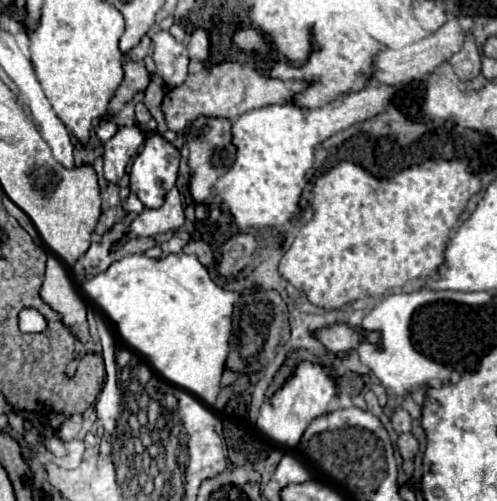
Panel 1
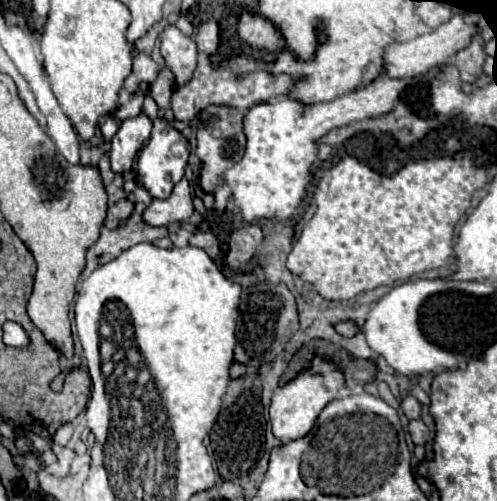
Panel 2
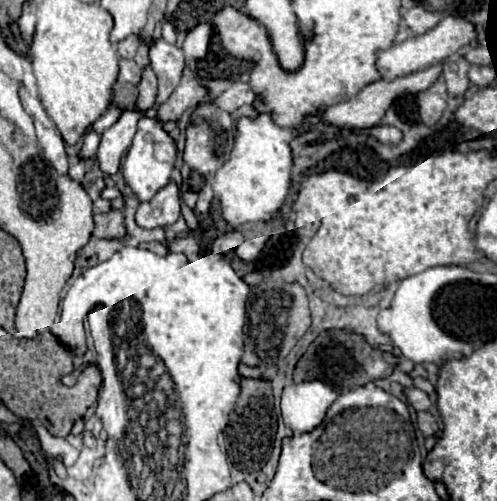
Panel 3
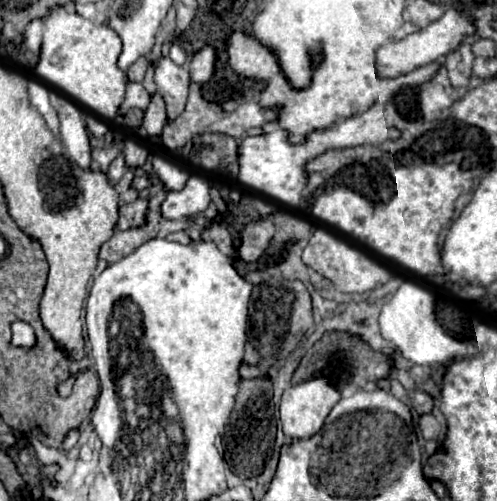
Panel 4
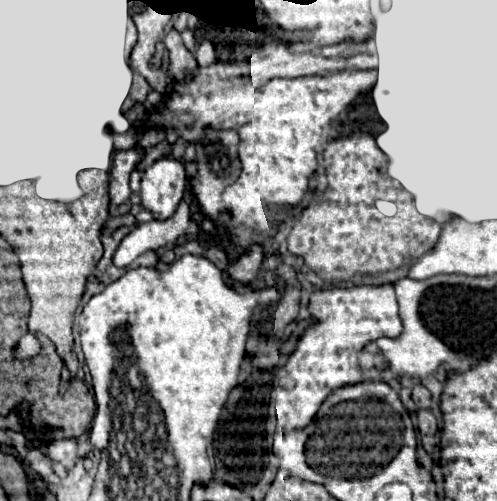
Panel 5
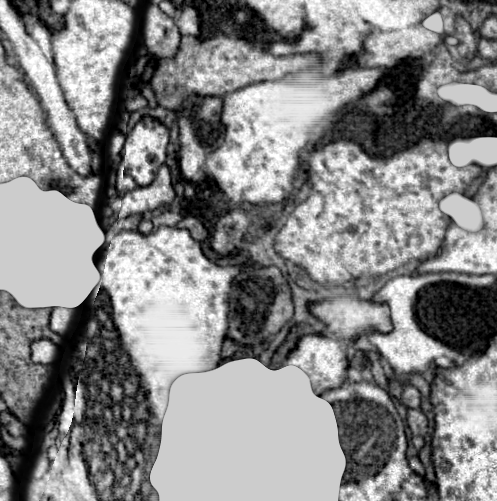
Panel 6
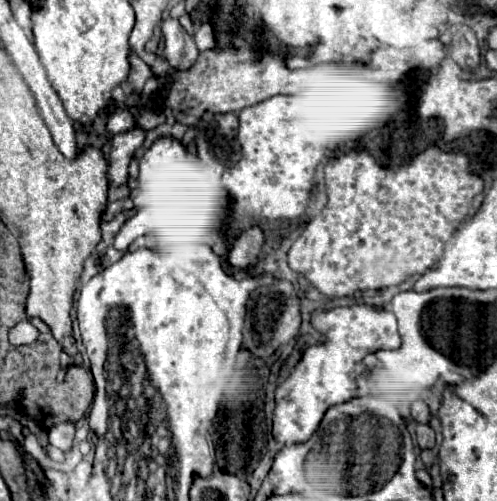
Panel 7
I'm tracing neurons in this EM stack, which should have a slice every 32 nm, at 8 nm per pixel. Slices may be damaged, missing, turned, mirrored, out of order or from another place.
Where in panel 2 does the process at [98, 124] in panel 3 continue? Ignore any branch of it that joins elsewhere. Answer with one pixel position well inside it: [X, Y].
[133, 109]

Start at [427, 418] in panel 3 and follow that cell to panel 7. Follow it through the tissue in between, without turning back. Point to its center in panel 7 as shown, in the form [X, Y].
[426, 437]

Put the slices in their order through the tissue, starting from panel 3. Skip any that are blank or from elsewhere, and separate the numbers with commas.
3, 4, 2, 1, 6, 7, 5

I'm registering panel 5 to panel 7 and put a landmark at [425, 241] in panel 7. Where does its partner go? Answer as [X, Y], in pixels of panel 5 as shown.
[424, 225]

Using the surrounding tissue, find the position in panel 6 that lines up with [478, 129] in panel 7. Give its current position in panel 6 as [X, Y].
[473, 116]

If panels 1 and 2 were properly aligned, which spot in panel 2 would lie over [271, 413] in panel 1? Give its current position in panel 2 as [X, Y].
[285, 399]

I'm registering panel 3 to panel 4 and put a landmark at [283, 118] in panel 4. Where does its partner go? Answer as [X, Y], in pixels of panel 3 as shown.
[275, 97]

